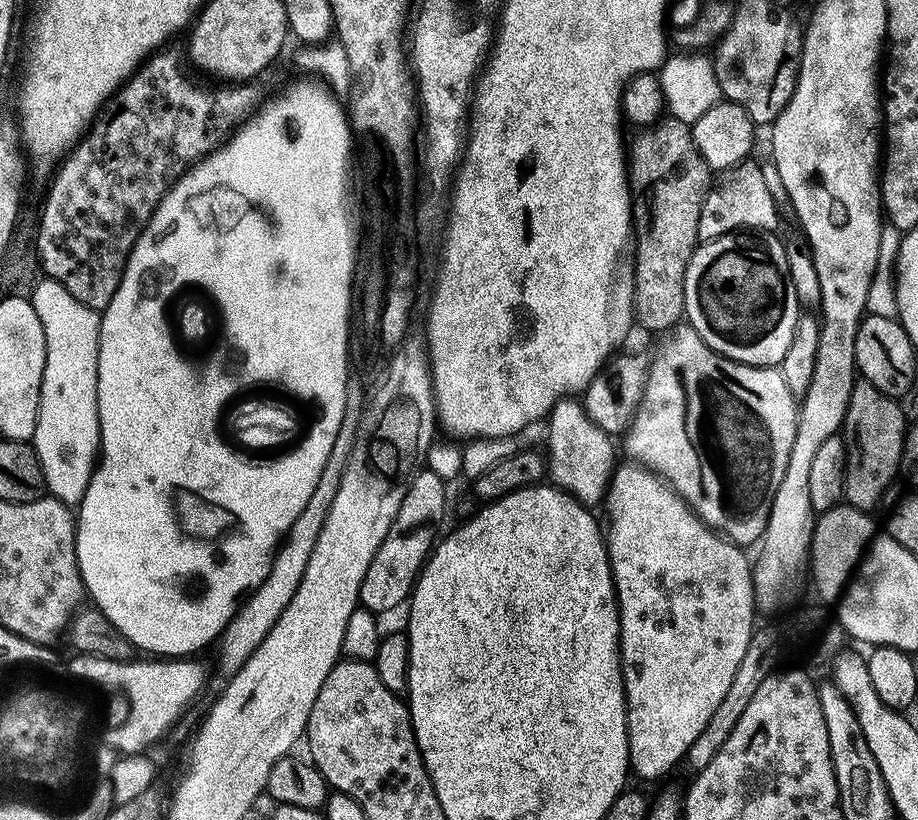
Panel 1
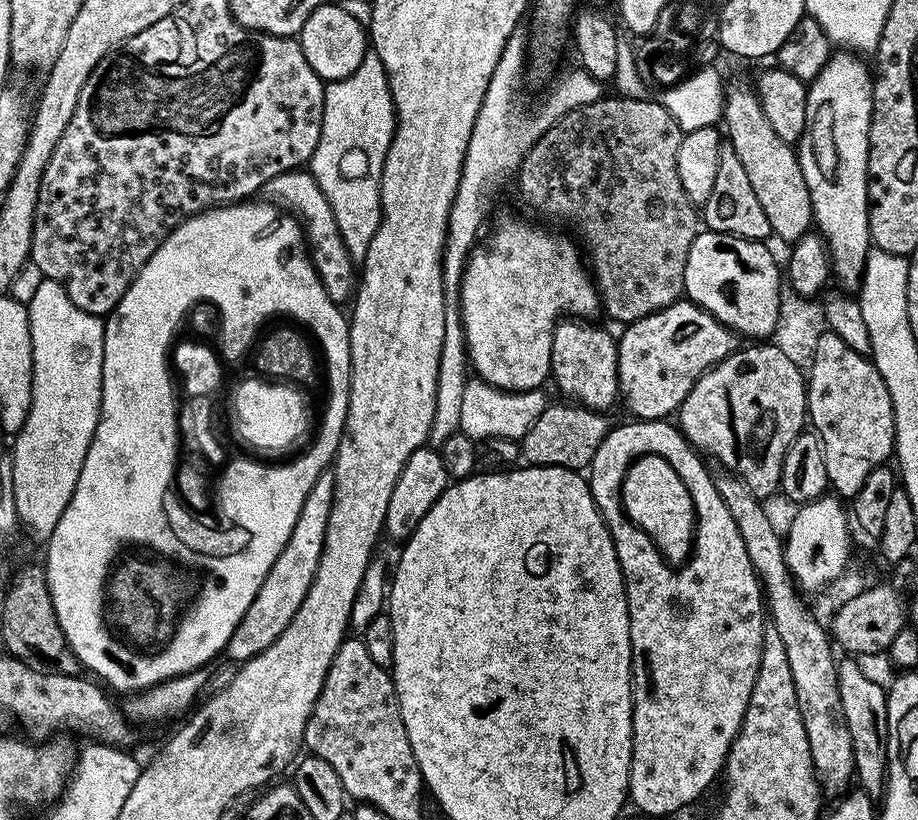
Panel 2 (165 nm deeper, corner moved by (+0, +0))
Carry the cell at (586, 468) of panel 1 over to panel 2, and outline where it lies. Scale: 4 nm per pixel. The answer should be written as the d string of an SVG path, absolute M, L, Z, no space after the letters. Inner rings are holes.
M564 318L557 323L552 332L550 376L553 381L556 379L556 384L564 395L561 397L583 408L603 413L612 403L617 403L620 395L617 337L592 323L596 322L585 322L580 318Z

